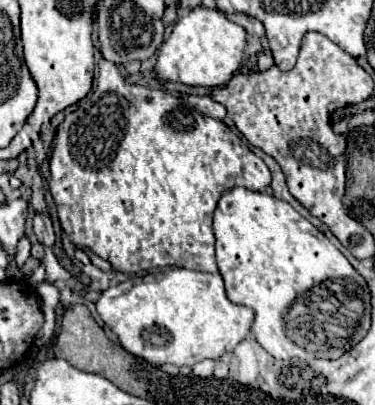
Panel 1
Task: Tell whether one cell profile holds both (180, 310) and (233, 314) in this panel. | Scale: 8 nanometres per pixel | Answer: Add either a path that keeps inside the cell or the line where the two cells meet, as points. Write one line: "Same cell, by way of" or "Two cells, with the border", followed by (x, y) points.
Same cell, by way of (191, 307), (221, 317)

